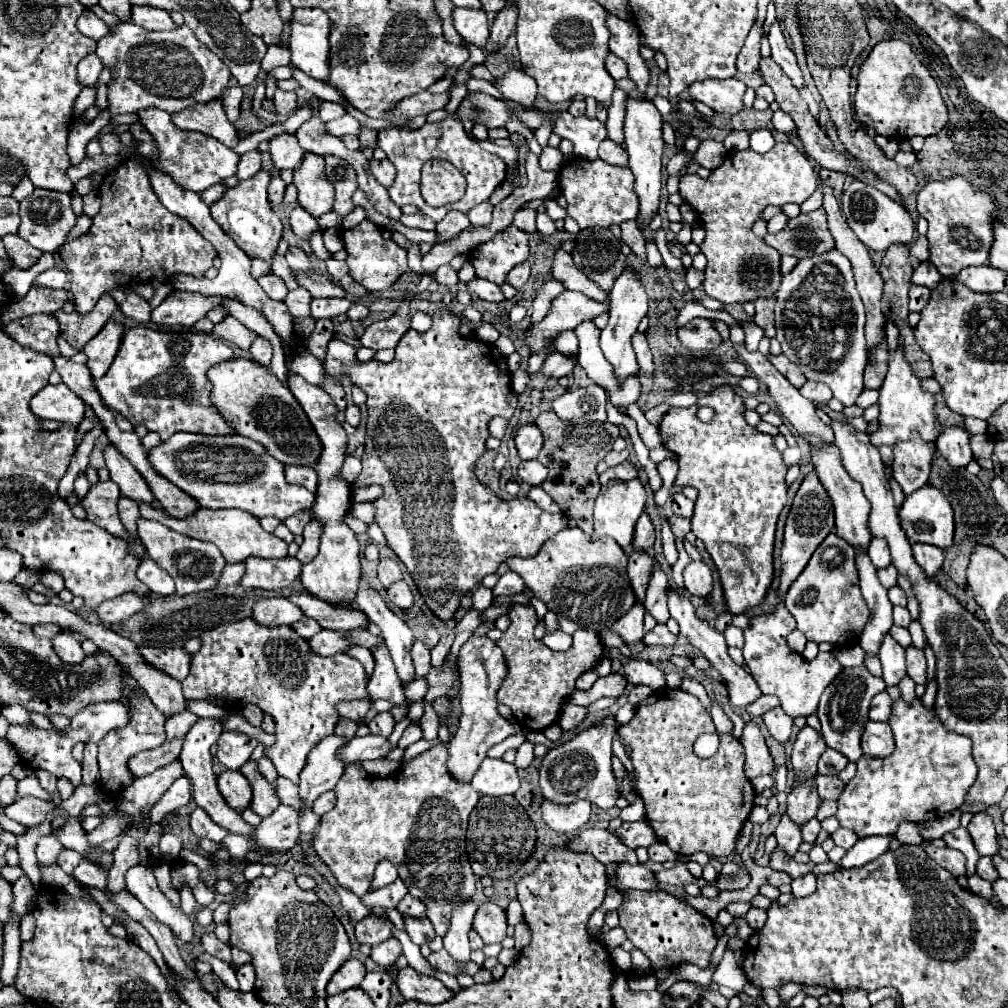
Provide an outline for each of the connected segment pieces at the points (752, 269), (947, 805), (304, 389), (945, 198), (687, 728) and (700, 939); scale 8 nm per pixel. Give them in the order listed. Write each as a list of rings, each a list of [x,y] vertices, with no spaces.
[[[778,142],[770,152],[766,154],[758,154],[754,150],[738,150],[726,156],[726,160],[722,162],[722,166],[714,168],[712,174],[708,178],[700,178],[698,174],[686,174],[680,178],[680,196],[686,204],[690,204],[700,220],[704,222],[704,232],[706,238],[700,244],[702,254],[706,256],[708,264],[706,264],[706,280],[704,280],[704,292],[710,298],[716,298],[724,304],[748,304],[748,302],[756,302],[758,298],[772,298],[778,288],[780,288],[780,280],[782,280],[782,272],[780,272],[780,254],[774,248],[768,248],[768,244],[758,238],[752,232],[752,224],[762,218],[762,210],[770,204],[802,204],[806,198],[810,198],[810,194],[818,188],[818,180],[816,180],[816,172],[812,170],[810,162],[806,160],[806,156],[792,144],[792,142]]]
[[[896,700],[892,704],[892,714],[888,724],[894,732],[896,748],[892,756],[884,760],[874,760],[870,756],[862,756],[858,764],[856,776],[846,784],[846,790],[838,798],[838,812],[836,818],[842,828],[856,832],[860,838],[876,836],[876,834],[896,834],[896,828],[902,820],[910,822],[926,822],[944,816],[964,804],[964,790],[968,790],[976,780],[976,764],[972,758],[972,742],[968,736],[960,736],[948,732],[940,720],[936,720],[936,712],[922,706],[920,700],[906,704],[904,700]]]
[[[292,370],[288,376],[288,388],[300,402],[304,414],[308,416],[308,420],[322,444],[320,458],[314,466],[314,470],[318,472],[318,490],[316,490],[314,506],[312,506],[314,520],[320,522],[320,526],[322,526],[320,552],[312,562],[302,566],[300,580],[310,594],[324,598],[326,602],[332,602],[332,604],[348,602],[350,604],[350,602],[354,602],[354,594],[356,594],[356,588],[360,582],[360,558],[358,558],[360,546],[358,546],[356,534],[346,524],[346,516],[350,514],[350,506],[352,506],[352,486],[340,476],[342,464],[346,460],[346,450],[348,450],[348,434],[336,422],[334,416],[336,416],[338,408],[336,408],[334,400],[322,388],[308,384],[302,376],[298,376]]]
[[[956,176],[944,182],[928,182],[918,192],[918,214],[928,222],[930,262],[940,274],[952,276],[966,266],[988,264],[988,248],[992,246],[992,198],[976,190],[966,178]]]
[[[660,688],[652,692],[646,700],[636,706],[636,712],[630,722],[618,728],[622,746],[630,748],[630,760],[634,774],[628,774],[626,780],[634,784],[638,796],[644,800],[646,822],[654,828],[660,842],[668,844],[674,852],[692,856],[694,852],[706,852],[712,858],[728,856],[736,848],[736,838],[748,818],[748,812],[754,808],[754,788],[744,776],[744,746],[732,734],[720,734],[718,752],[702,760],[694,754],[692,746],[696,738],[704,732],[716,732],[716,726],[710,714],[702,708],[696,696],[678,690],[678,688]]]
[[[606,864],[606,874],[608,874],[608,884],[624,894],[624,902],[616,910],[620,916],[620,926],[624,928],[628,940],[650,958],[652,968],[662,968],[666,964],[678,966],[682,962],[706,968],[710,964],[710,954],[716,946],[712,922],[704,914],[694,910],[684,898],[676,898],[670,892],[664,890],[640,892],[640,890],[618,888],[616,866],[618,864]]]

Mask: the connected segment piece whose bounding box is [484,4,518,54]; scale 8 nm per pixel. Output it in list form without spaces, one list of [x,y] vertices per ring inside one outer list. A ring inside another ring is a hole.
[[[506,4],[494,18],[494,24],[492,24],[492,30],[490,30],[490,40],[488,44],[484,46],[484,54],[488,52],[496,52],[504,42],[506,38],[514,32],[516,28],[516,20],[518,20],[518,14],[516,14],[516,8],[512,4]]]

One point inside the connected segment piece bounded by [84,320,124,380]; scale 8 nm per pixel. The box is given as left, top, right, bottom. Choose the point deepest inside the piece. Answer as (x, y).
(101, 350)

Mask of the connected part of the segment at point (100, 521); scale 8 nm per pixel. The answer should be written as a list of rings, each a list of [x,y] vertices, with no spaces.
[[[112,480],[98,482],[90,486],[90,492],[86,494],[82,506],[90,522],[108,530],[112,536],[126,538],[126,530],[118,518],[118,498],[120,490]]]

